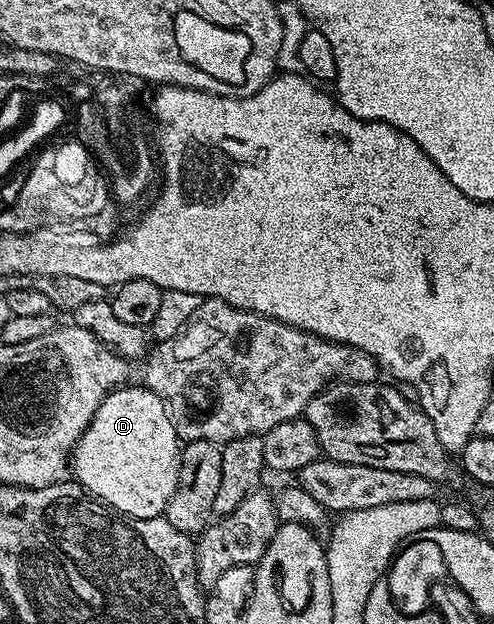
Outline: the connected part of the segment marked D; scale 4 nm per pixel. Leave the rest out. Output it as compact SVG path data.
M126 383L105 396L101 406L84 426L71 454L71 473L78 485L82 485L98 501L104 501L117 512L126 513L129 517L151 519L164 514L175 491L181 450L177 432L159 395L145 388L144 384Z

